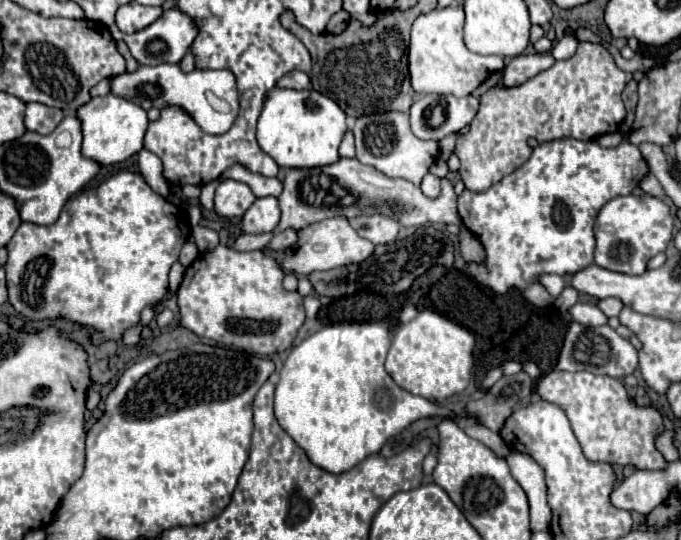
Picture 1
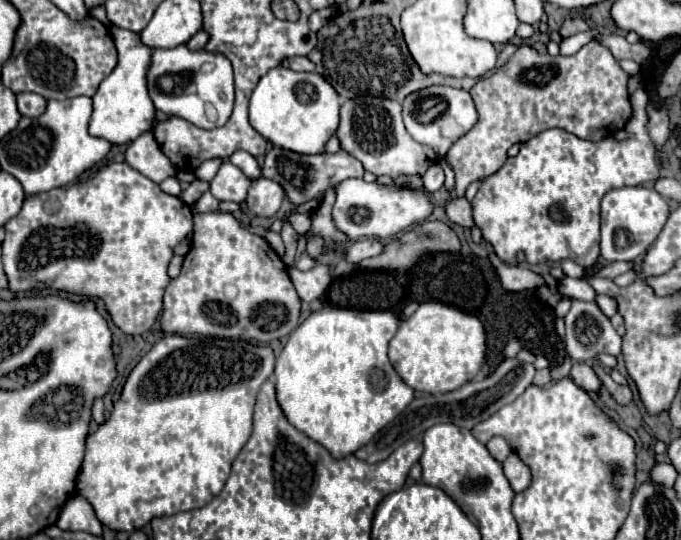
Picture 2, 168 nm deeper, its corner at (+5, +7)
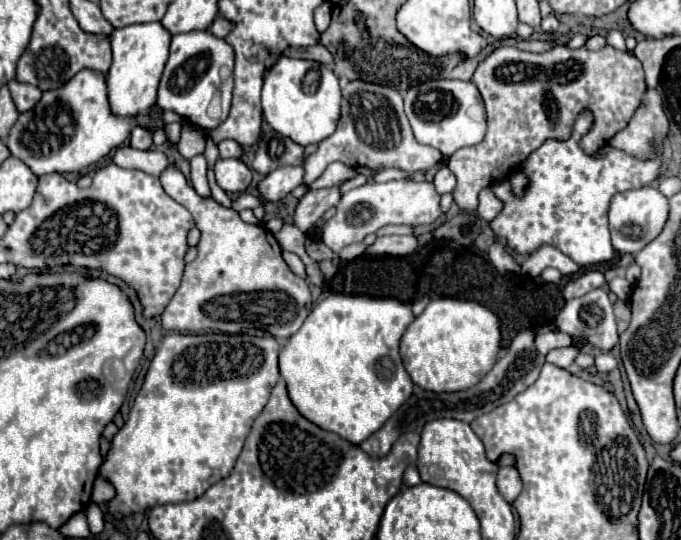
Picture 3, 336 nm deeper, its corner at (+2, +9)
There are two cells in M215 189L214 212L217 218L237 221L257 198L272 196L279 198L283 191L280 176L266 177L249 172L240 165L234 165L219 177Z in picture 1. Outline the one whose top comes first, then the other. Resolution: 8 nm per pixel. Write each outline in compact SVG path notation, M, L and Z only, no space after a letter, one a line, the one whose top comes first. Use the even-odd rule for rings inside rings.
M234 165L226 172L223 172L218 180L223 181L227 179L237 180L237 182L246 184L257 198L272 196L278 199L283 191L283 181L280 176L261 176L260 174L249 172L240 165Z
M227 179L219 181L215 189L214 212L217 218L237 221L255 202L256 196L250 187L237 180Z

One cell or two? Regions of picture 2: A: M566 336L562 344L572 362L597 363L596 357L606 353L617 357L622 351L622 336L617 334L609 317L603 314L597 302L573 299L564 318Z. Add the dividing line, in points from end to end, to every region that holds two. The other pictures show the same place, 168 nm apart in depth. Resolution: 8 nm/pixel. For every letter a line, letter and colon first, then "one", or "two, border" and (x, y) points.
A: one

